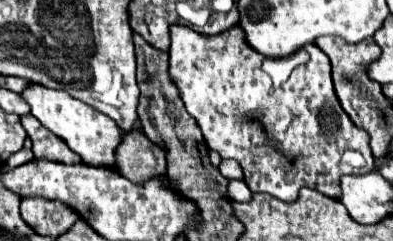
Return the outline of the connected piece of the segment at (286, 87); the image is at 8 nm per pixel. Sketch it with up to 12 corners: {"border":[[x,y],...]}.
{"border":[[171,26],[169,76],[251,192],[339,198],[375,168],[331,62],[271,92],[233,26]]}

